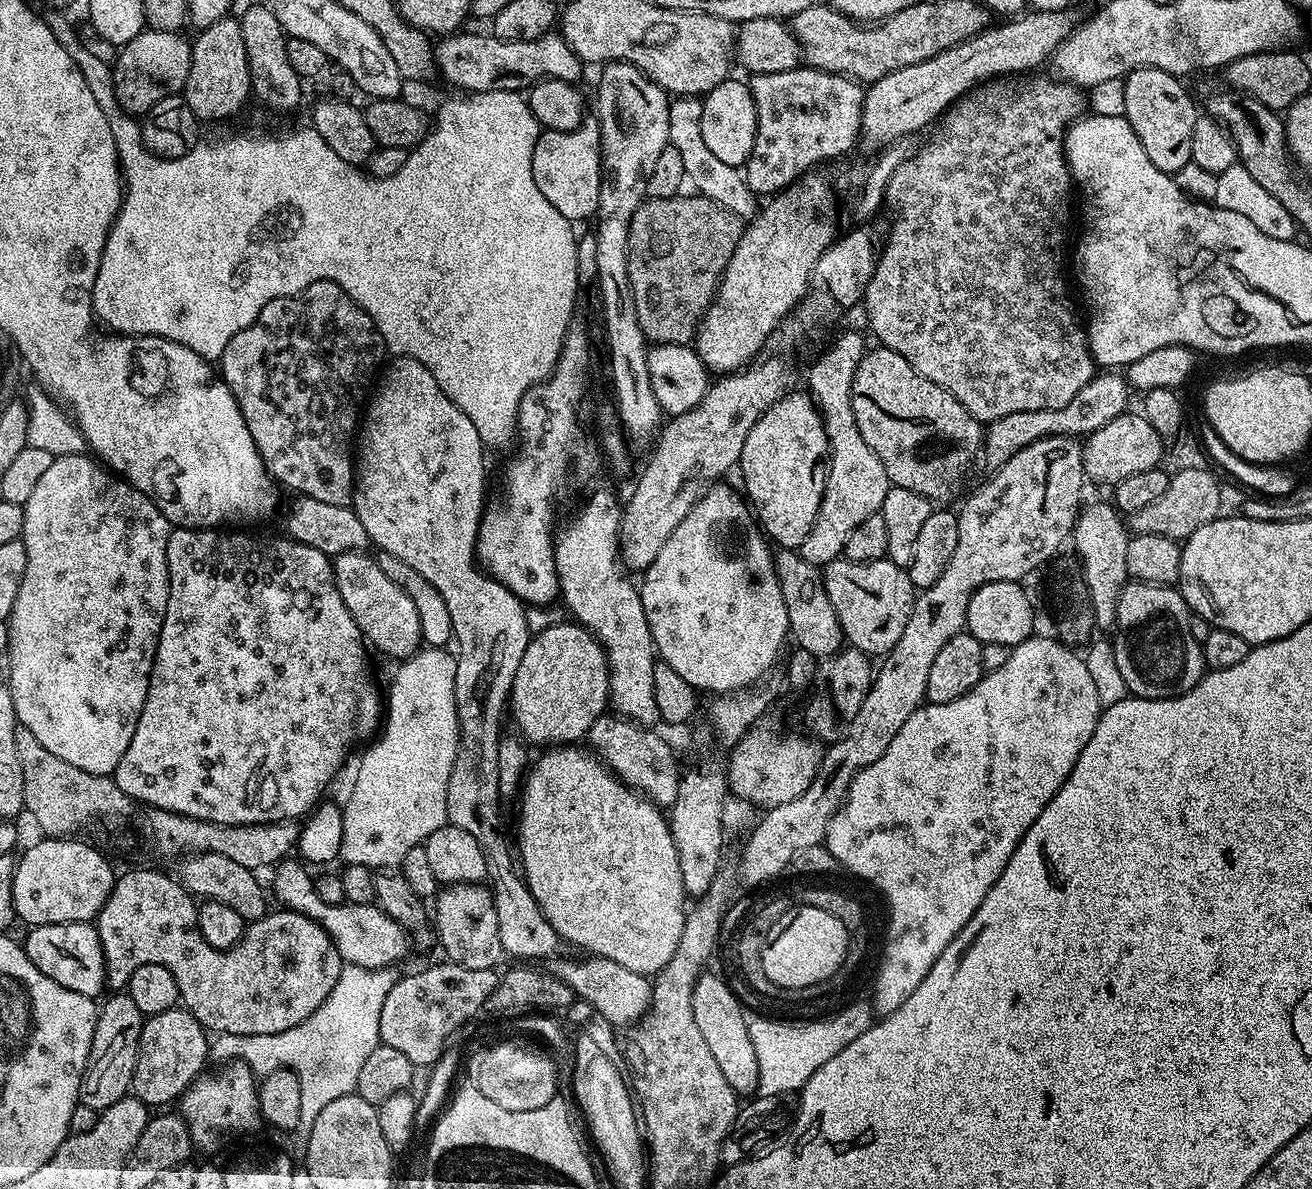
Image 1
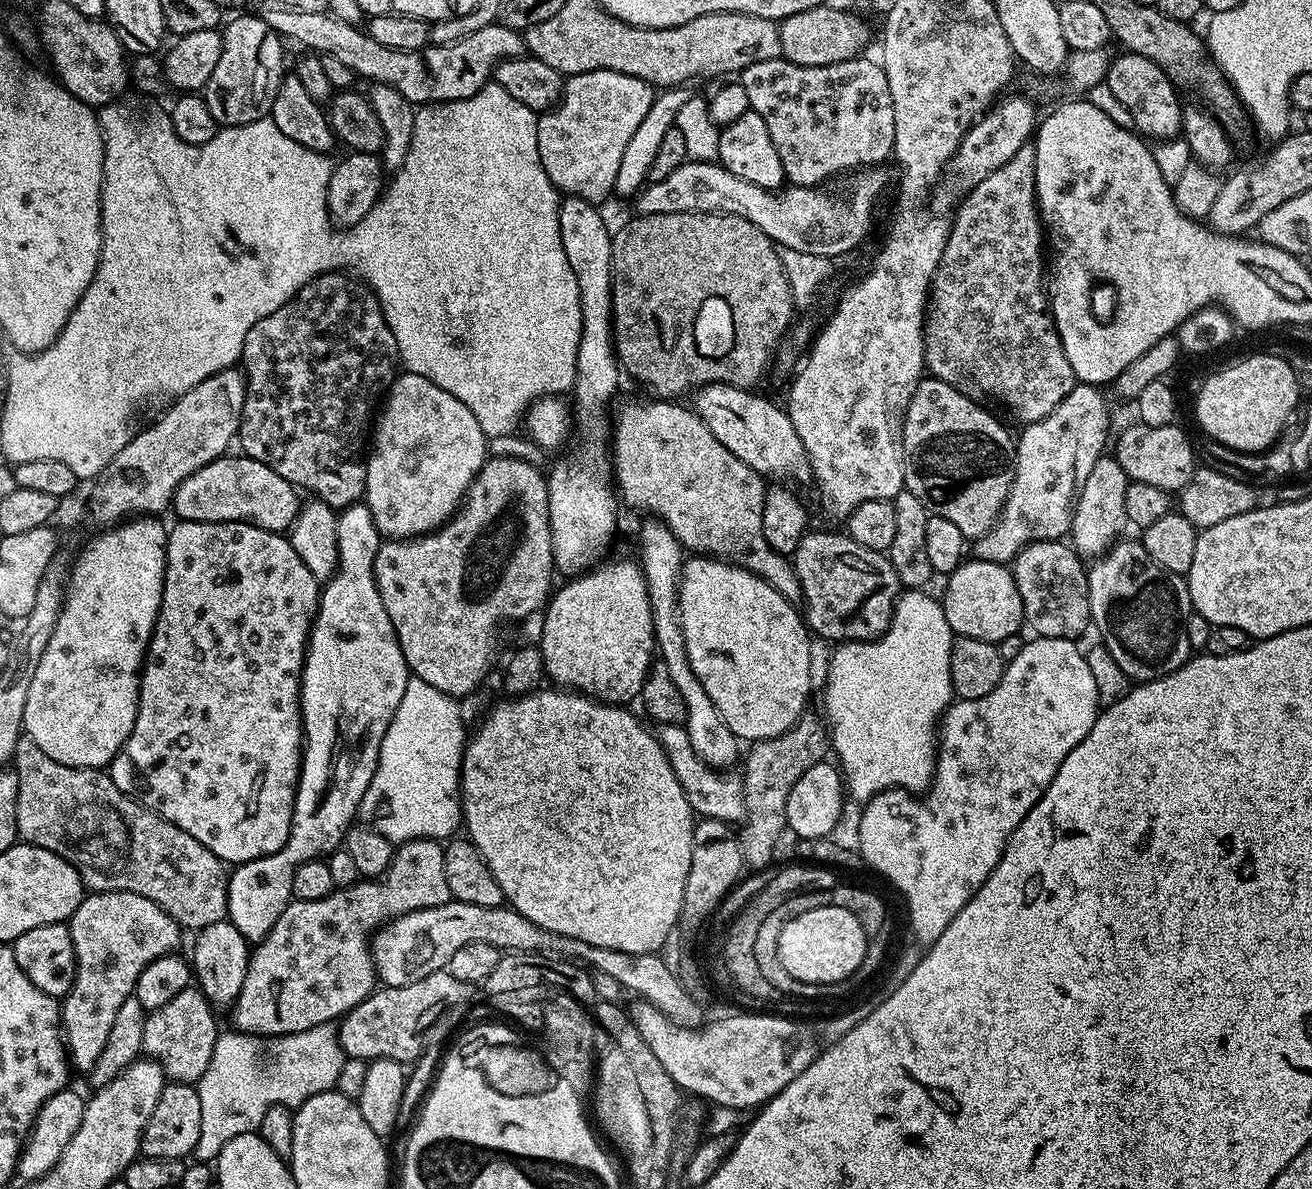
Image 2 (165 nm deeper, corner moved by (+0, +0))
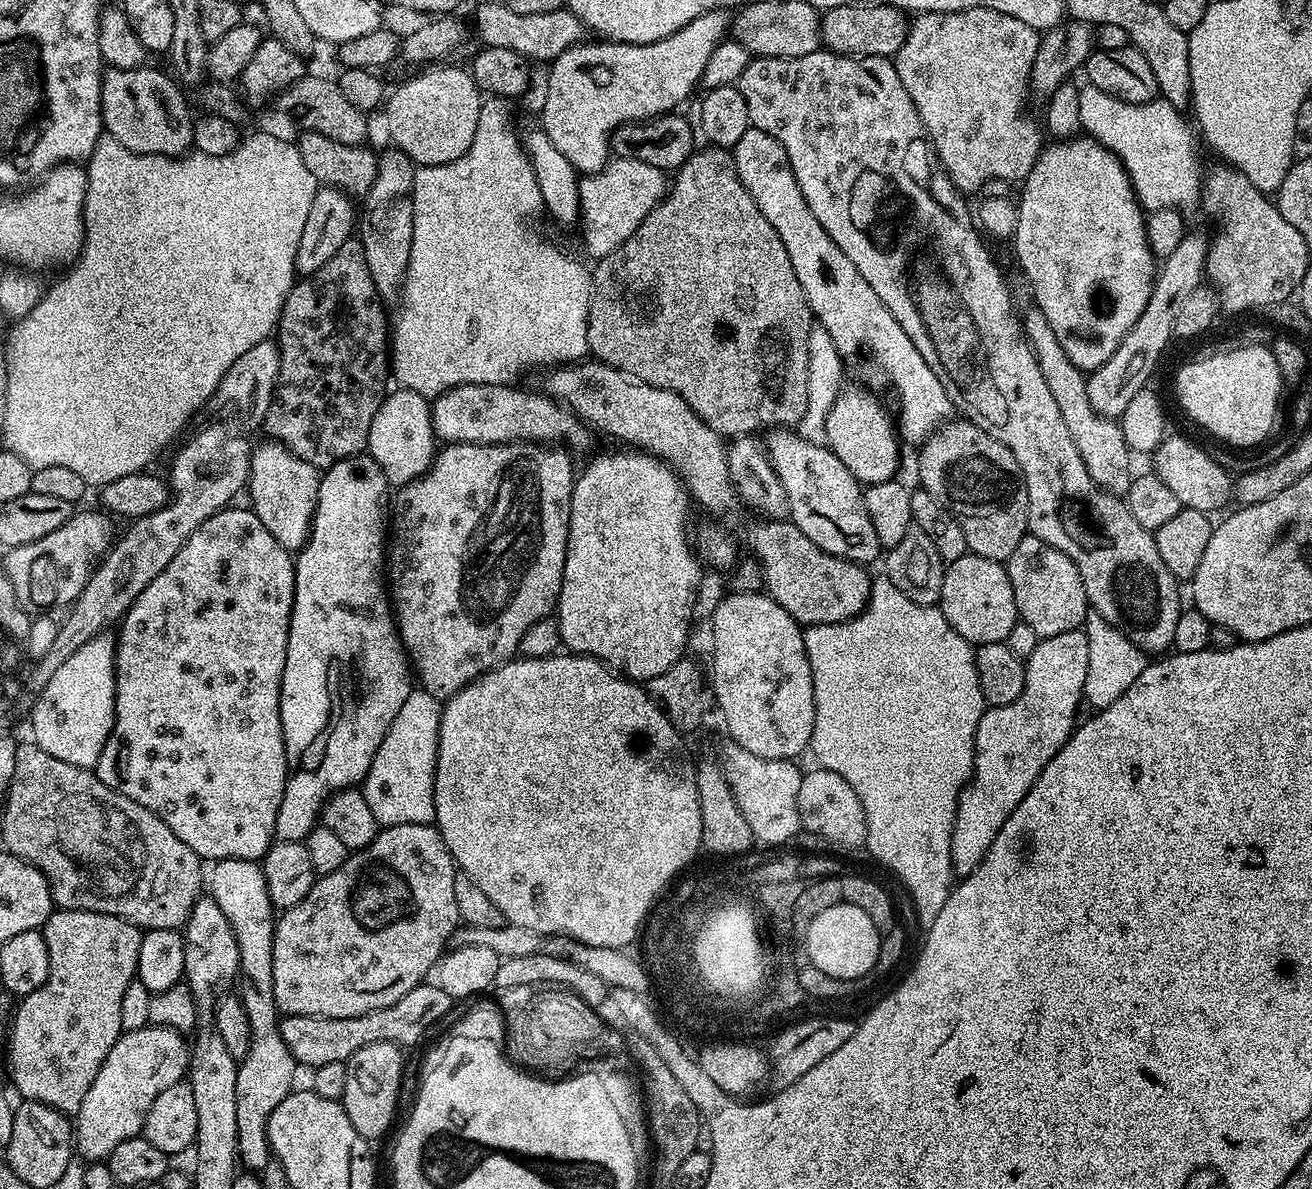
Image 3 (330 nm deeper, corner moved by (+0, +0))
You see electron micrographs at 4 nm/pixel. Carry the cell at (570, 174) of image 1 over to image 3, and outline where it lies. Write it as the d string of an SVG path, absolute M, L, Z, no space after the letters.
M717 10L694 18L694 22L682 26L682 30L658 42L649 44L581 42L570 50L558 54L558 58L551 61L548 68L547 97L543 100L543 110L538 113L538 120L544 123L541 125L546 138L554 142L554 146L569 160L570 166L576 168L577 173L587 174L602 170L610 159L610 145L616 128L621 128L623 124L634 124L638 120L652 120L656 116L675 113L679 109L676 107L680 103L683 105L693 95L691 92L701 83L710 56L725 39L729 28L729 13Z

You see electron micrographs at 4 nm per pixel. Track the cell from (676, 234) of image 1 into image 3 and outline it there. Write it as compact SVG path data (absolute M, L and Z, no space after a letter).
M705 146L693 151L689 160L681 168L675 169L674 179L659 206L650 210L638 230L634 230L634 234L630 234L630 238L626 238L618 250L595 261L594 267L590 272L592 297L588 307L586 338L589 353L601 364L617 368L624 375L631 376L633 381L678 394L692 407L694 414L698 414L698 418L702 418L702 422L706 422L706 426L710 426L710 430L717 432L721 438L750 436L759 433L759 428L791 429L799 425L800 419L806 414L808 401L808 343L814 317L798 282L798 274L794 274L794 266L790 266L790 254L786 254L782 238L778 238L774 226L766 222L762 210L754 206L754 198L750 198L746 186L742 186L729 149Z

